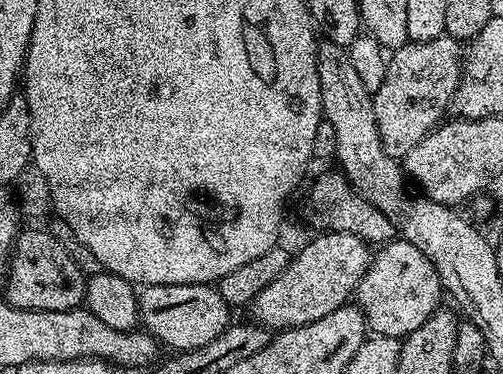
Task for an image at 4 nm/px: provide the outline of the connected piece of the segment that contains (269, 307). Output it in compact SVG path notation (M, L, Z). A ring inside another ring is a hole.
M340 231L319 233L314 237L316 239L309 240L299 252L290 256L287 268L249 304L250 318L260 327L275 333L287 331L290 327L321 321L321 317L337 308L348 306L369 269L372 248L356 235Z

